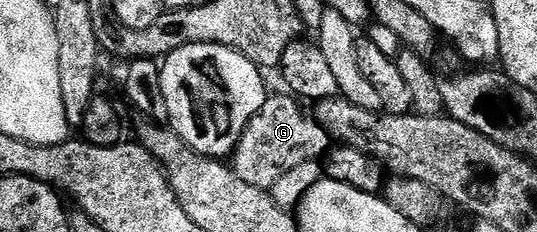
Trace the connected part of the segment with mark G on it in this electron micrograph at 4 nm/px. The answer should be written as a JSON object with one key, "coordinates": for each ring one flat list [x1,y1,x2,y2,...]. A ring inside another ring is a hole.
{"coordinates":[[288,93,283,94,269,94,268,99,262,105,262,109,258,109,256,116,246,125,234,152,236,175,242,177,242,181,255,187,271,189,283,175,290,173,290,169,294,169,295,166,302,165,311,159,319,160,321,155,327,152,334,143,333,136,320,124,320,120,316,118,315,114,308,112,307,115,304,112,305,104,299,98]]}

